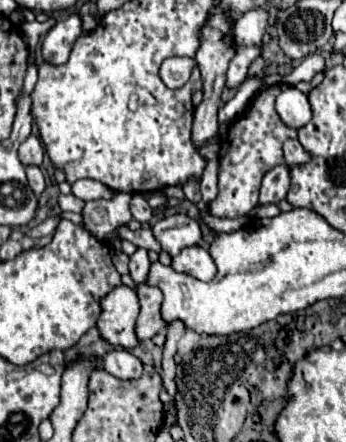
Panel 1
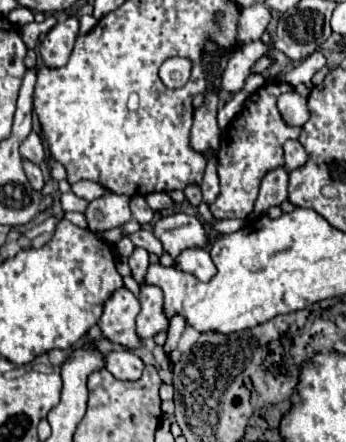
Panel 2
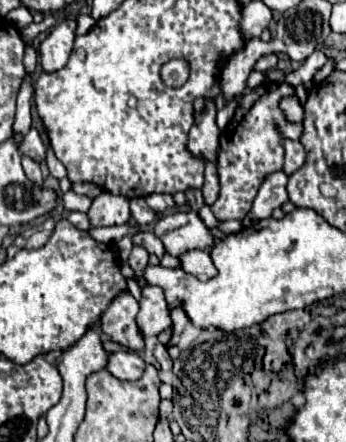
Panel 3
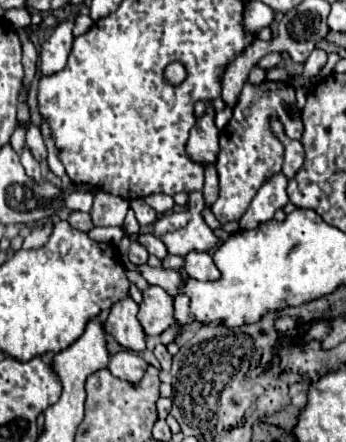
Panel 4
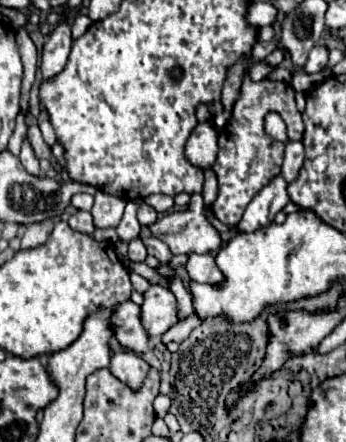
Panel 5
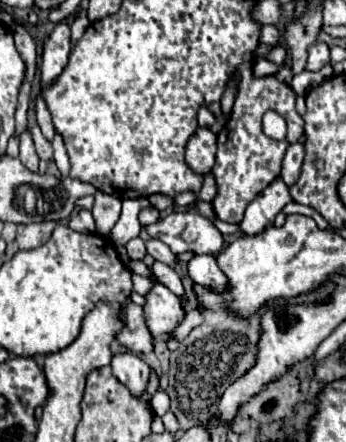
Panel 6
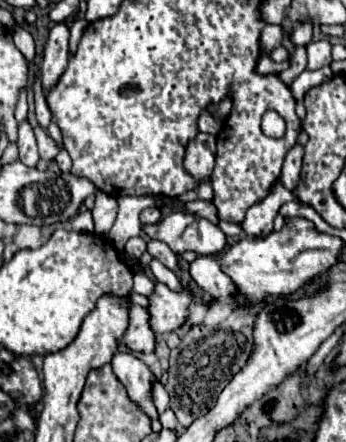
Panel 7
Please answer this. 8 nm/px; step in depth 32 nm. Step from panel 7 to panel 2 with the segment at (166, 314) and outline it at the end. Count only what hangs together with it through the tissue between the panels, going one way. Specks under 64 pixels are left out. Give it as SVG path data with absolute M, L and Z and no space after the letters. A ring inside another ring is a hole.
M142 284L140 288L140 314L136 318L136 328L138 328L138 336L144 338L152 338L162 330L168 330L170 320L168 316L164 316L164 298L162 298L162 290L150 284Z

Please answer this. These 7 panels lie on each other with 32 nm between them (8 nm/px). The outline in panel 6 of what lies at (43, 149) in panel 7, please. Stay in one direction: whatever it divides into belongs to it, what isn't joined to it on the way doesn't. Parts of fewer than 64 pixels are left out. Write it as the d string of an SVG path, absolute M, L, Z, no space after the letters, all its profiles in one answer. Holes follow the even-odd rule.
M34 124L34 126L30 128L30 132L32 132L32 136L34 136L34 144L36 144L38 156L40 156L42 160L52 160L52 156L54 156L54 148L52 148L52 142L48 142L48 140L42 136L42 132L40 132L38 124Z

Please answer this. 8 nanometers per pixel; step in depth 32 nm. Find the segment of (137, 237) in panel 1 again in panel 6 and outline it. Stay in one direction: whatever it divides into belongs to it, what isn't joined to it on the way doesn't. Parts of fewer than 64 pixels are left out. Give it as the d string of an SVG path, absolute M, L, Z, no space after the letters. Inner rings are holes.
M150 238L150 240L146 242L146 248L148 248L148 254L150 254L154 260L160 260L160 262L164 262L164 264L168 264L168 266L174 268L176 256L172 256L172 250L170 250L164 242Z

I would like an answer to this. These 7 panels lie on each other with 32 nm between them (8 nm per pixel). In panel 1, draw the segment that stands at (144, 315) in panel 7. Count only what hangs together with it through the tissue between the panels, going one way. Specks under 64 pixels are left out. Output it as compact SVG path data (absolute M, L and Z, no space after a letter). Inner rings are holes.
M122 284L114 288L102 300L100 306L102 306L102 314L98 318L98 330L102 338L126 350L136 348L140 344L140 340L136 340L136 334L134 334L134 322L140 312L136 292Z

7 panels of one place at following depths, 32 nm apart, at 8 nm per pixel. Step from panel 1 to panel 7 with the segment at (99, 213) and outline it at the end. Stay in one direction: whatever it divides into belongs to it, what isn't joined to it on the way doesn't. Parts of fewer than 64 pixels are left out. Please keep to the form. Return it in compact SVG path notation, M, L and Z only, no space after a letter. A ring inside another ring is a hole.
M96 192L96 204L92 208L94 218L94 234L106 236L114 224L116 218L116 198L108 196L106 192Z

